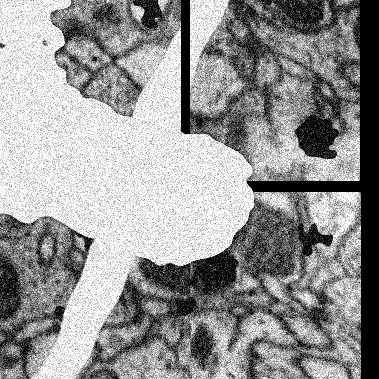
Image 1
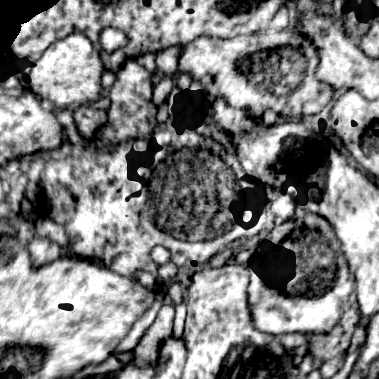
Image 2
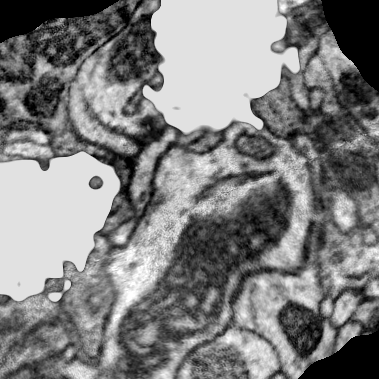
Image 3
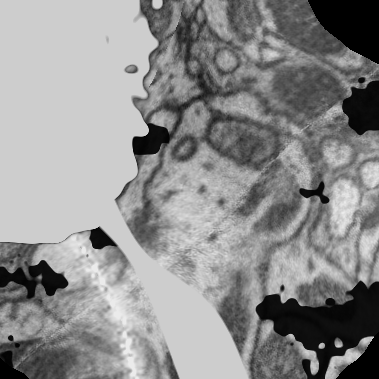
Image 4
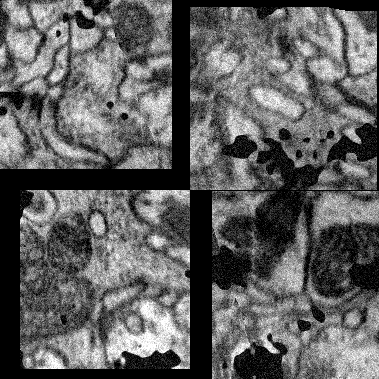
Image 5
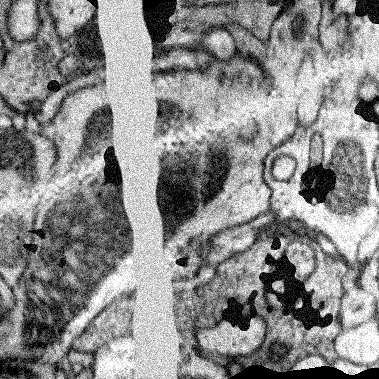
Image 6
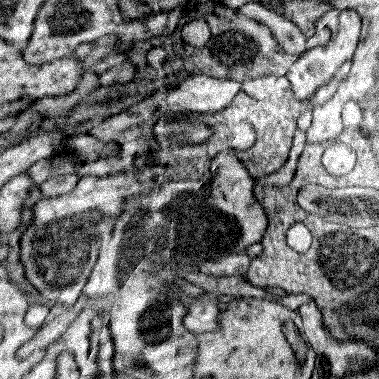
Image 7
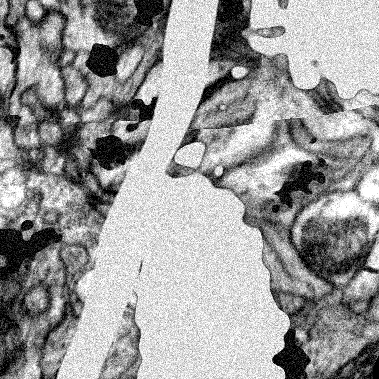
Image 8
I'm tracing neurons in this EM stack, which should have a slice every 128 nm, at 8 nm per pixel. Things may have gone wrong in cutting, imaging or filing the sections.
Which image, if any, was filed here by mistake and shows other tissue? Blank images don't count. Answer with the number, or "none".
2

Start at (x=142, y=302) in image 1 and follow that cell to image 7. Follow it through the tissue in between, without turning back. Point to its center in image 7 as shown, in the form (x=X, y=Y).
(x=232, y=266)

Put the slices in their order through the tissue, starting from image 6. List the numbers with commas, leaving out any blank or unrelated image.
6, 3, 4, 8, 5, 7, 1

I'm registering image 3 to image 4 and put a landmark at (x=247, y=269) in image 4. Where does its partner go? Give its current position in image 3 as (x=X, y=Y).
(x=198, y=257)

